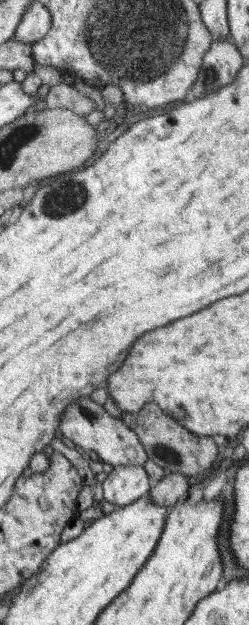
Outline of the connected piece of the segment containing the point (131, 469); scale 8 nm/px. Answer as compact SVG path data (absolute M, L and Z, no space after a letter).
M114 466L111 473L102 482L105 500L115 504L115 508L127 506L141 497L145 497L150 491L150 480L143 466Z

